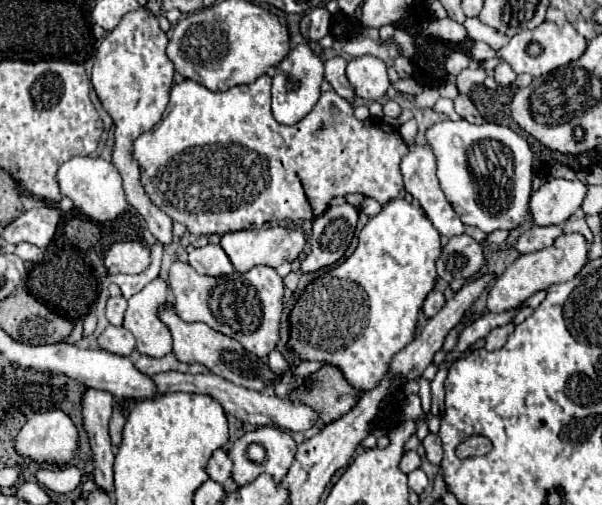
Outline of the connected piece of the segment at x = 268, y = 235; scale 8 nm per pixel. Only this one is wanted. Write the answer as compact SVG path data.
M282 226L266 228L266 230L240 230L240 232L224 234L222 240L220 240L220 246L238 272L248 272L250 268L254 268L258 264L276 268L282 262L292 262L306 248L306 236L300 228L288 230L288 228L282 228Z

